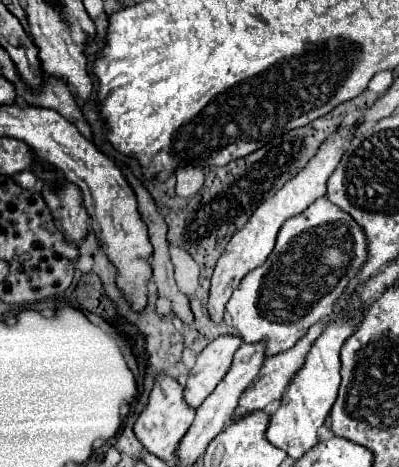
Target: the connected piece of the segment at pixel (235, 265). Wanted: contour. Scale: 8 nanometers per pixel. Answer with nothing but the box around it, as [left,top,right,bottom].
[209,124,355,324]

